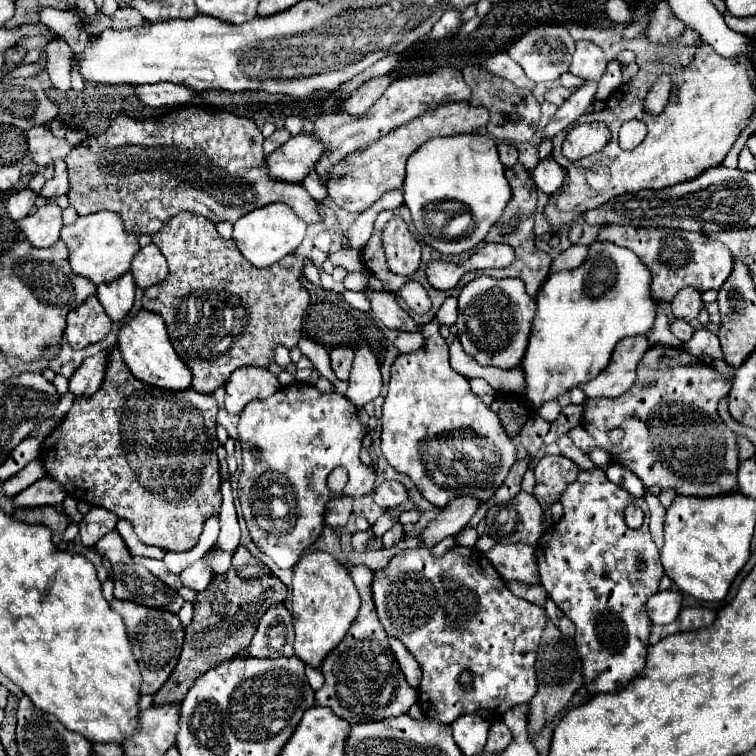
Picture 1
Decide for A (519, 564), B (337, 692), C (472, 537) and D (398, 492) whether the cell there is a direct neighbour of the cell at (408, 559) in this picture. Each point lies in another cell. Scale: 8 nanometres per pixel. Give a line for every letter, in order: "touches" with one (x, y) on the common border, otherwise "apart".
A: touches (494, 568)
B: touches (375, 606)
C: touches (466, 546)
D: apart

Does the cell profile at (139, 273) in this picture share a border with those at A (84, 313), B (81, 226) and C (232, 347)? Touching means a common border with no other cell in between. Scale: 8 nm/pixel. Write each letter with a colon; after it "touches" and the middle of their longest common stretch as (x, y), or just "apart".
A: apart
B: touches (133, 258)
C: touches (167, 265)

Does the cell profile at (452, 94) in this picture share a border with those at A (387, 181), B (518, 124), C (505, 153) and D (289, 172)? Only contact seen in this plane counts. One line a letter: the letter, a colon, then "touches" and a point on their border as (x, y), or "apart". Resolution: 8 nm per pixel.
A: touches (391, 132)
B: touches (466, 84)
C: apart
D: touches (321, 145)

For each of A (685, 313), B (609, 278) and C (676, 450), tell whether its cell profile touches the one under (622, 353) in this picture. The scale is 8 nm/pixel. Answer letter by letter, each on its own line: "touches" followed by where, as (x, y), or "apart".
A: apart
B: touches (611, 356)
C: touches (629, 388)

